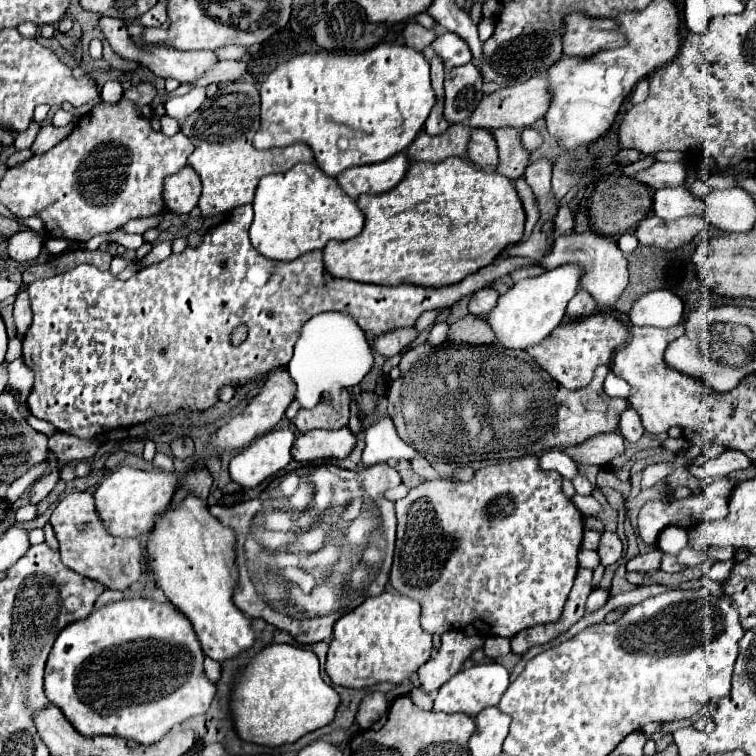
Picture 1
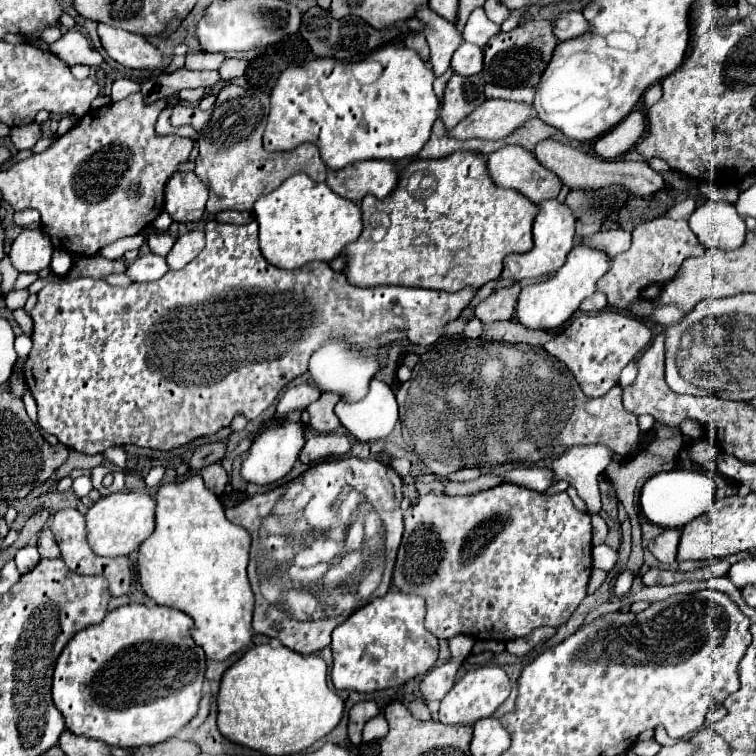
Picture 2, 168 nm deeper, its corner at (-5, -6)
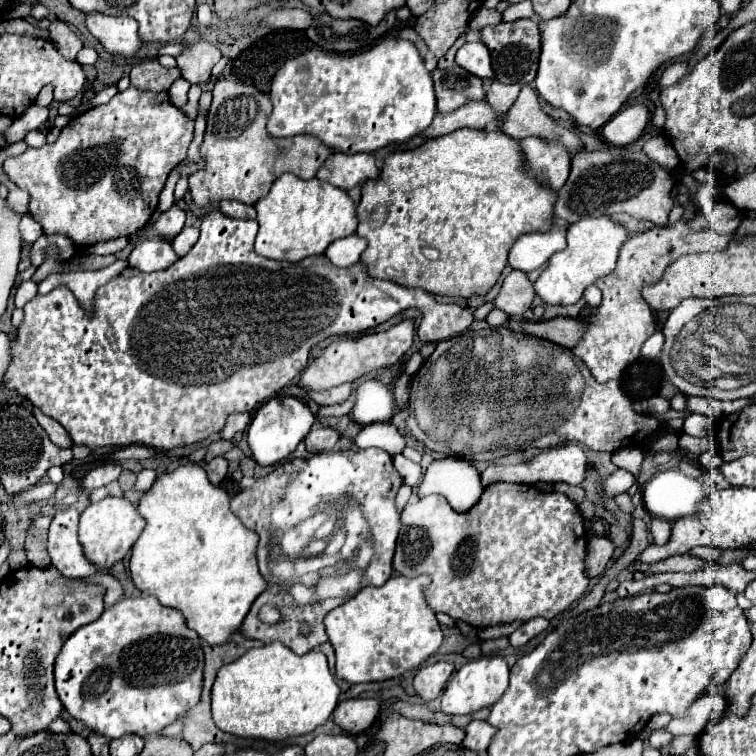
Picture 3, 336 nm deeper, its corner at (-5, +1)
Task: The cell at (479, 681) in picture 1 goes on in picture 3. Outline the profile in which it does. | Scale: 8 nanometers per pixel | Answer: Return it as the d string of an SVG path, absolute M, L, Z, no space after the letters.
M478 658L466 662L448 680L448 686L442 694L442 712L456 716L456 714L472 714L480 708L490 708L508 688L508 676L510 668L504 658Z

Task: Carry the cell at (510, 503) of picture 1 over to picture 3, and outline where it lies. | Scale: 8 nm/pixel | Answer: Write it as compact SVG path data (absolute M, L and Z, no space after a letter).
M494 482L484 488L476 506L464 514L452 510L448 500L438 494L406 504L396 542L394 570L406 578L416 578L420 574L430 576L430 586L424 590L424 596L434 614L444 612L452 620L486 628L510 624L514 620L526 622L536 616L552 620L556 614L570 608L588 590L590 578L586 574L584 560L584 518L566 494L540 492L528 484Z

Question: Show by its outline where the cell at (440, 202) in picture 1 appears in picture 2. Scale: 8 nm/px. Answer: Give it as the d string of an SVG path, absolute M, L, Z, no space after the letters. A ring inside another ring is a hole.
M460 151L460 153L452 153L450 157L442 157L442 159L416 159L412 161L408 167L404 167L400 171L398 177L398 185L394 189L394 193L390 193L386 199L376 199L376 197L364 197L362 201L362 221L364 221L364 229L360 233L360 237L350 243L344 253L348 257L346 261L346 277L352 285L356 287L378 287L378 285L404 285L404 287L422 287L422 289L440 289L440 291L460 291L464 287L474 287L480 289L482 285L486 285L488 281L494 281L500 277L502 273L502 261L506 255L510 253L526 253L534 247L532 243L532 223L534 217L538 215L538 205L532 203L528 197L524 197L522 193L514 191L514 189L504 189L498 187L486 167L486 155L482 153L468 153L468 151ZM384 229L384 237L376 241L376 231Z

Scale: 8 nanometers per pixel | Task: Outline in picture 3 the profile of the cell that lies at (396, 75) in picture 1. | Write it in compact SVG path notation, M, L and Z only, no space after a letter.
M386 38L382 42L378 42L376 46L372 46L370 50L358 52L358 54L332 54L320 48L308 50L302 56L290 58L282 64L282 68L274 74L272 78L272 88L270 88L270 100L272 100L272 114L268 120L268 134L276 136L276 138L286 138L286 136L296 136L296 134L312 134L316 136L320 142L324 142L328 148L336 150L336 152L344 152L344 154L358 154L358 152L374 152L378 148L384 148L388 144L394 142L408 142L410 138L422 134L430 124L432 118L436 114L436 94L434 94L434 84L432 84L432 76L424 66L424 60L420 58L416 46L412 46L412 42L402 40L402 38Z

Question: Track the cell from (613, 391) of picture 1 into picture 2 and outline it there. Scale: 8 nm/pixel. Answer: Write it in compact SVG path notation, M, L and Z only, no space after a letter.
M630 361L626 367L624 367L624 371L622 371L622 375L620 375L620 387L628 387L628 383L632 383L634 379L636 379L636 373L638 373L638 361Z

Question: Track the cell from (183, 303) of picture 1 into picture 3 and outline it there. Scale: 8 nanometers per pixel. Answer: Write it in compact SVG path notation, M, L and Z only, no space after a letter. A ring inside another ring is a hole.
M212 210L200 226L200 238L194 244L194 248L178 258L170 268L166 270L158 270L152 274L140 272L136 268L126 268L118 278L110 280L108 284L100 286L96 290L96 298L94 298L94 316L88 318L84 314L84 310L78 306L72 290L66 284L56 286L54 290L50 290L44 296L36 296L32 298L26 306L24 306L24 322L18 328L18 336L16 340L12 340L12 364L6 370L4 376L4 384L12 390L16 390L18 394L26 396L34 406L38 406L46 416L54 418L56 422L60 422L66 432L70 434L74 444L82 444L88 448L98 448L98 446L132 446L132 444L140 444L140 446L148 446L154 450L172 450L176 446L190 446L196 444L200 440L206 440L210 434L214 432L222 432L226 418L230 414L236 412L256 412L266 400L270 400L272 396L276 396L288 382L292 382L292 378L296 378L308 364L308 350L312 344L322 342L330 336L346 336L346 334L362 334L382 322L386 322L388 318L408 310L408 308L418 308L422 312L422 320L420 326L416 330L418 338L422 342L440 342L440 340L448 340L454 334L464 332L470 324L472 324L472 314L468 314L468 310L460 308L458 304L452 302L442 302L438 300L438 296L422 290L422 288L404 288L396 282L390 280L378 280L372 278L364 272L364 264L358 262L350 268L336 268L324 254L320 256L312 256L312 258L304 258L296 264L292 262L278 262L278 260L270 260L264 256L258 256L254 252L254 238L258 232L258 222L256 220L238 220L238 218L230 218L224 216L220 210ZM220 292L220 294L218 294ZM210 294L216 294L214 302L208 298ZM206 296L206 298L204 298ZM212 322L220 322L220 326L212 326Z

